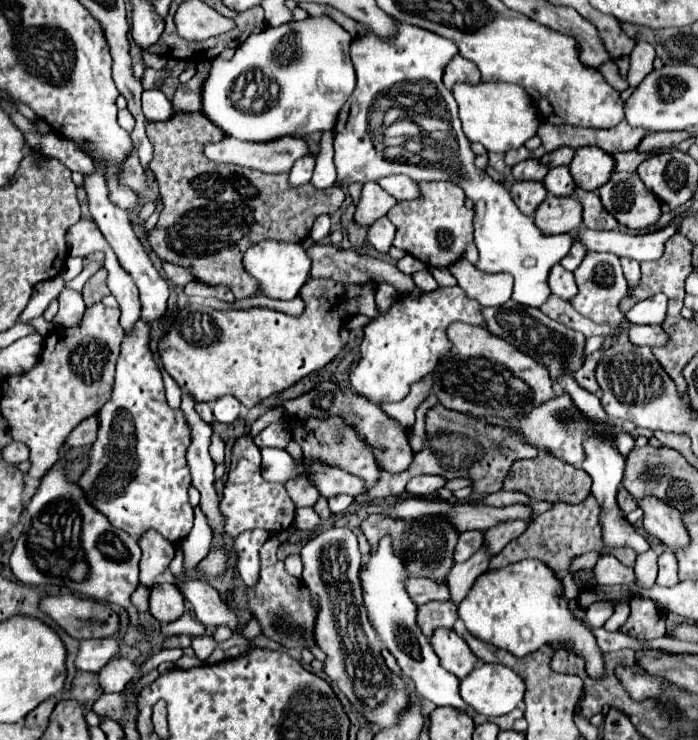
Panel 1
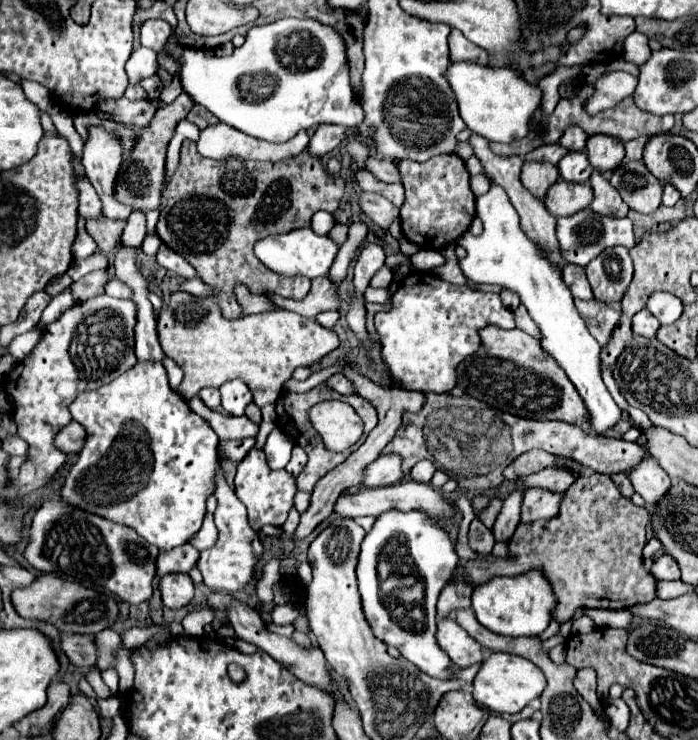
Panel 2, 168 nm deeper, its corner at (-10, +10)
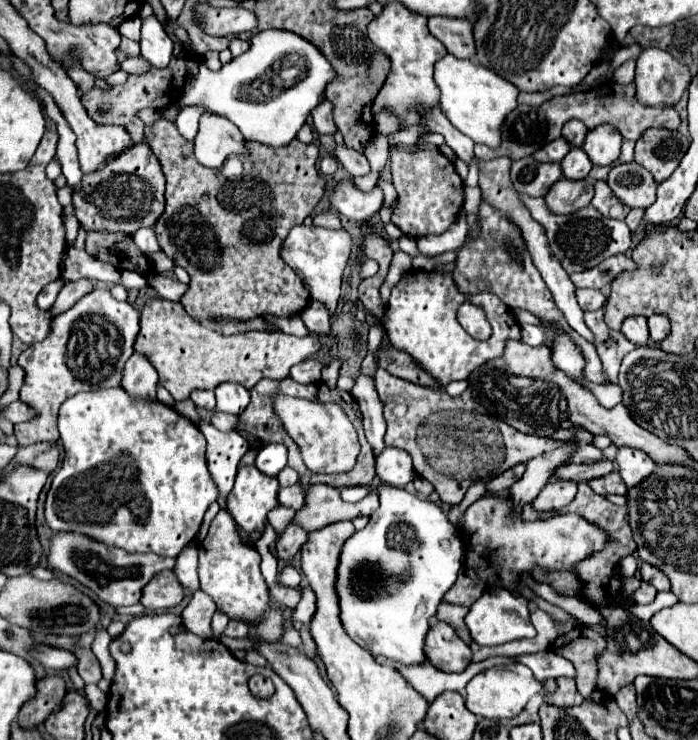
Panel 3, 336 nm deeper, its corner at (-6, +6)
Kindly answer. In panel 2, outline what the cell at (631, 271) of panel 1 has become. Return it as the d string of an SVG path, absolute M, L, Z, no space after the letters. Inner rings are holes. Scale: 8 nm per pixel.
M583 209L571 217L557 219L557 239L559 239L559 247L561 247L559 251L563 253L563 261L573 263L573 265L581 265L581 267L585 267L591 259L595 259L607 247L623 245L623 247L631 249L637 243L635 235L633 235L631 219L605 217L605 215L599 215L591 209Z

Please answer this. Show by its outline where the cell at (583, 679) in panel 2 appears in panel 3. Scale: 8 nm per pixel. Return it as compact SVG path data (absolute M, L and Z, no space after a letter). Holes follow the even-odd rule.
M559 677L559 679L555 679L555 681L557 681L557 691L551 693L551 695L543 695L543 701L545 701L545 703L555 705L555 707L561 707L561 709L583 703L584 697L579 695L577 685L575 685L573 679Z

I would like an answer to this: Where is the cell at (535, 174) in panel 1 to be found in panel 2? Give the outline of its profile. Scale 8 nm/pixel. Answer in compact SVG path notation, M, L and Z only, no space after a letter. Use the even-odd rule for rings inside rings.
M553 143L553 145L541 145L539 149L527 153L525 159L527 161L547 161L547 163L555 163L557 165L565 157L565 153L567 153L567 149L563 149L561 145Z

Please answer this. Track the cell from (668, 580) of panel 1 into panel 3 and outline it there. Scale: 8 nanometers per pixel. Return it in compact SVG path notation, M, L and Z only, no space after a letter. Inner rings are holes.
M639 563L639 575L641 575L641 581L651 583L657 591L669 591L671 589L667 575L663 575L657 567L653 567L649 563Z

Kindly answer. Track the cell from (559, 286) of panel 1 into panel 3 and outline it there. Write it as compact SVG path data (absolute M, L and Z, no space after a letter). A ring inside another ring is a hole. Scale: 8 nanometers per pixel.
M577 289L577 301L583 311L595 311L605 305L605 295L595 289Z

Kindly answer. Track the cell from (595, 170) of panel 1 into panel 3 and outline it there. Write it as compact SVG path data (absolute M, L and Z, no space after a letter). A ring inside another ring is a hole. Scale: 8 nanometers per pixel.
M599 125L585 137L583 149L593 165L611 165L621 153L623 137L613 125Z

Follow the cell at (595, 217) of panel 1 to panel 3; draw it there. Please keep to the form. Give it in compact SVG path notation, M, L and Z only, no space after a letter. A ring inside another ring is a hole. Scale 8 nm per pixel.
M597 181L595 183L595 197L591 201L591 205L605 217L611 217L611 219L625 219L627 213L631 211L627 205L623 205L615 195L613 191L609 189L609 185L605 181Z

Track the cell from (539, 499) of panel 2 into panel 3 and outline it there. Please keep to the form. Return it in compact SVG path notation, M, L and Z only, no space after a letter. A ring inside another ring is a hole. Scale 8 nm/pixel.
M551 479L547 487L543 487L543 493L533 501L533 507L537 511L561 511L567 503L575 499L577 483L575 481L555 481Z

